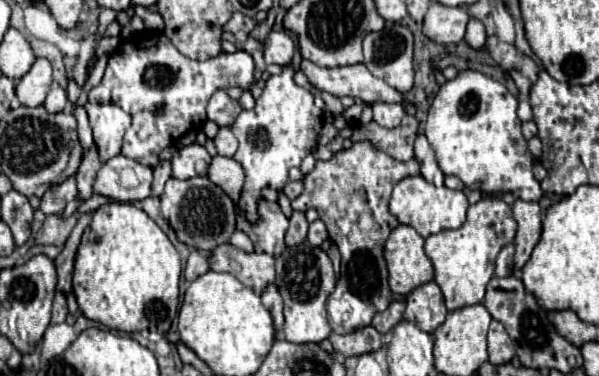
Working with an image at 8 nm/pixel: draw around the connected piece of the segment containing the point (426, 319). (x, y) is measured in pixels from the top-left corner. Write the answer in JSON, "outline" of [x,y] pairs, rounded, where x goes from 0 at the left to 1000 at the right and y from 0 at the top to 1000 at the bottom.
{"outline":[[[726,750],[693,766],[679,787],[676,851],[693,862],[699,878],[723,888],[746,846],[740,782]]]}

